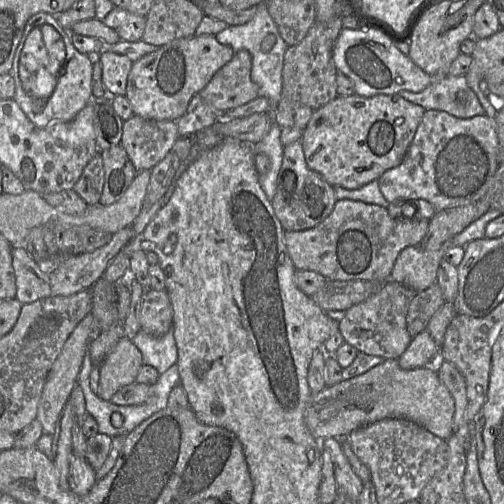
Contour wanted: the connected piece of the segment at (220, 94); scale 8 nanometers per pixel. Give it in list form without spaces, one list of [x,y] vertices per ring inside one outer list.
[[[247,50],[235,52],[231,60],[216,71],[198,94],[218,113],[257,98],[259,88],[251,78],[251,54]]]

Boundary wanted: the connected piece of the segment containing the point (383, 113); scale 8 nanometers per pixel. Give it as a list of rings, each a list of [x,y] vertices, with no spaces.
[[[357,94],[337,96],[320,108],[313,110],[305,129],[301,144],[308,167],[317,172],[331,186],[346,189],[359,188],[378,179],[387,170],[399,165],[415,135],[425,109],[411,103],[398,94],[377,94],[363,97]]]

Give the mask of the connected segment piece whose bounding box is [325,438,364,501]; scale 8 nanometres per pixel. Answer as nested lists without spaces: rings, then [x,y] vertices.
[[[336,438],[326,440],[328,440],[328,446],[325,447],[332,452],[339,495],[358,501],[364,484],[347,459],[342,440]]]

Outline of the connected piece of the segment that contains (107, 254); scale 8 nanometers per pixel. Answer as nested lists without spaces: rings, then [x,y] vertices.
[[[131,226],[115,233],[111,241],[93,252],[67,258],[49,273],[51,296],[71,296],[91,289],[118,253],[134,238]]]

